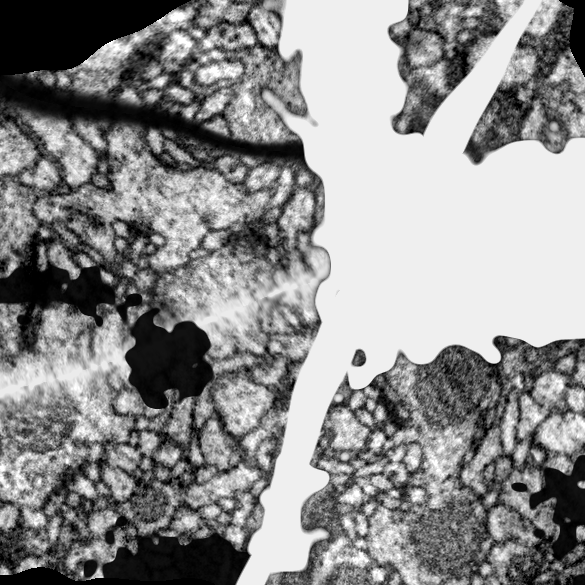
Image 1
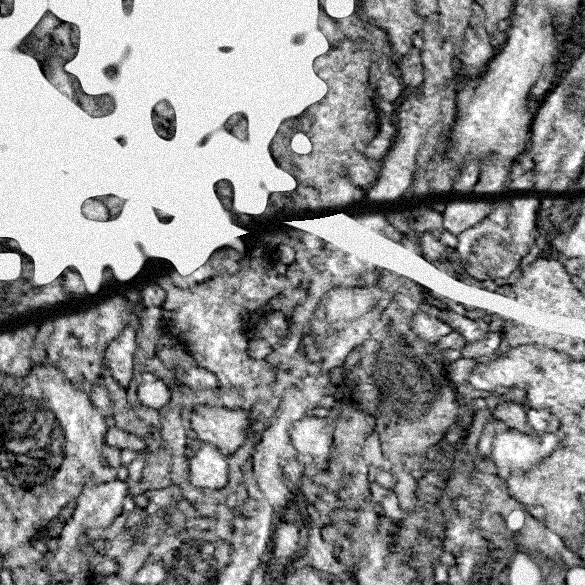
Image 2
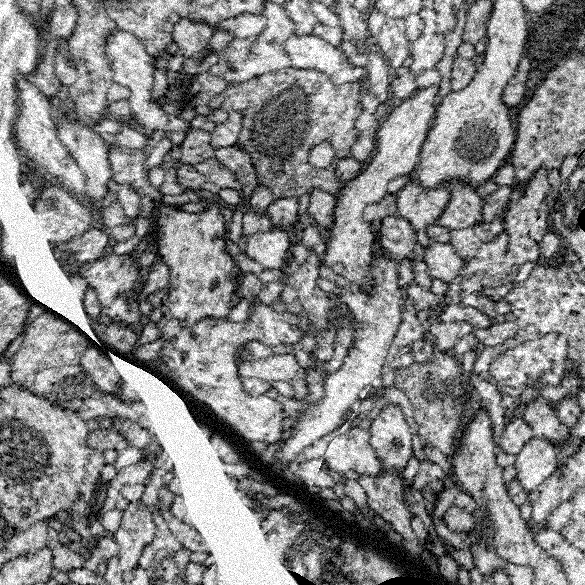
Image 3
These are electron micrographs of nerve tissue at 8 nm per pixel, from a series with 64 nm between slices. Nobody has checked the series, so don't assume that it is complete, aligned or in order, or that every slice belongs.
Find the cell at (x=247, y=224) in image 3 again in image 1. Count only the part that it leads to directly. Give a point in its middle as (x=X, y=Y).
(x=261, y=178)

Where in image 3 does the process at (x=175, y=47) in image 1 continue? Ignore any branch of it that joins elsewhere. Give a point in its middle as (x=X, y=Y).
(x=192, y=37)

